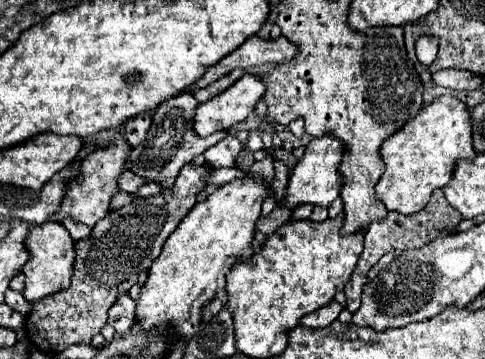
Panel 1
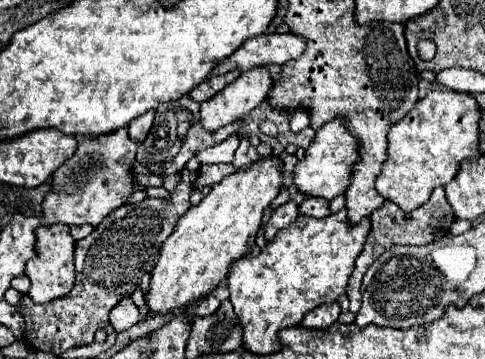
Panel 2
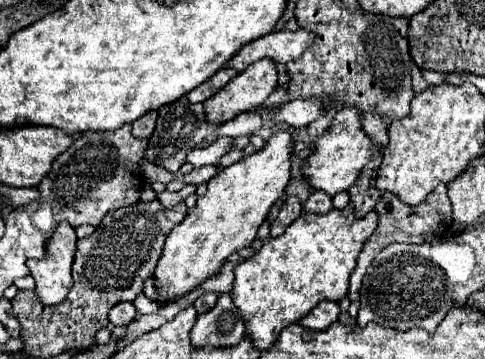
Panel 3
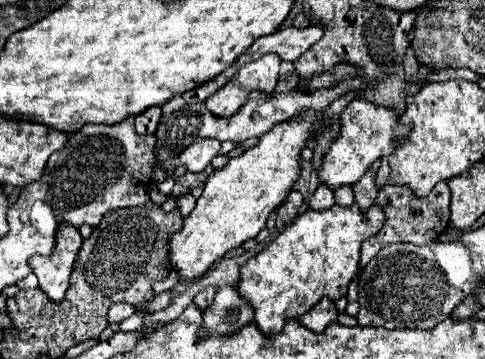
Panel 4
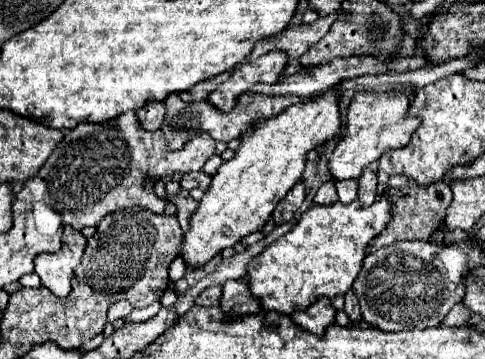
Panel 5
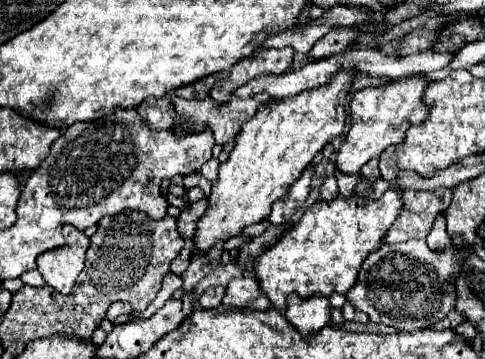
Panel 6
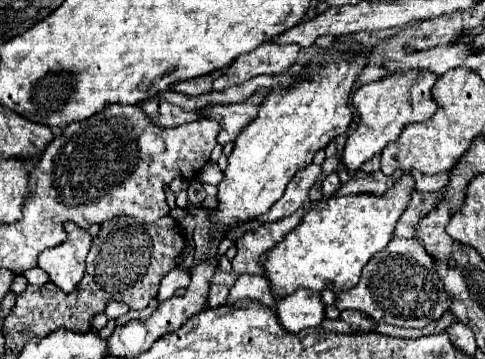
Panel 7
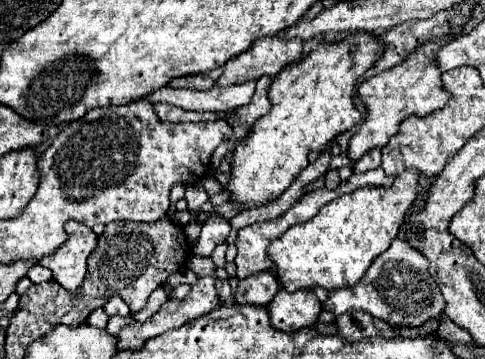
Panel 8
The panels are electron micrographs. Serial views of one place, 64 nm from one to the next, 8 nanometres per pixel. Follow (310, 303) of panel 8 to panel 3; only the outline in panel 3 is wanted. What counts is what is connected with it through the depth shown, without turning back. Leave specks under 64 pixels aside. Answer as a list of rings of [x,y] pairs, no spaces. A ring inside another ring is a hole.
[[[324,300],[316,308],[312,308],[312,312],[308,312],[308,316],[304,316],[304,320],[300,320],[300,324],[310,330],[324,330],[332,322],[338,320],[338,314],[340,314],[338,302]]]

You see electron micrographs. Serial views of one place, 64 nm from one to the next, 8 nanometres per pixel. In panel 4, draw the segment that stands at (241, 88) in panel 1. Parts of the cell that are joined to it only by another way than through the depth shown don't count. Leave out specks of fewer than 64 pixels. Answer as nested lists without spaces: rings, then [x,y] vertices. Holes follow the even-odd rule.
[[[266,54],[260,60],[244,64],[232,80],[216,94],[212,94],[204,104],[206,108],[218,116],[228,118],[240,110],[240,106],[248,100],[248,94],[258,90],[264,94],[272,94],[278,82],[280,60],[276,54]]]

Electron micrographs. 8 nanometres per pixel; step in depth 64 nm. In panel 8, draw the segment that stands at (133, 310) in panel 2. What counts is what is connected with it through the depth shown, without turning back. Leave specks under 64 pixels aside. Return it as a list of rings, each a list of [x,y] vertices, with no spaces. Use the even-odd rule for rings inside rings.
[[[112,296],[108,304],[104,306],[104,310],[108,316],[128,316],[130,314],[130,308],[124,304],[124,300],[120,300],[120,296]]]

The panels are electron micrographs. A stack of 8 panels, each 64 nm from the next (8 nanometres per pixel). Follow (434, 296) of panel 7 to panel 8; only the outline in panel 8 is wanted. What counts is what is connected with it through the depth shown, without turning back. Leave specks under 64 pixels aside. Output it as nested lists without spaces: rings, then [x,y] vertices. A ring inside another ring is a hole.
[[[394,238],[390,248],[370,264],[356,286],[350,290],[332,290],[330,298],[322,306],[336,316],[348,310],[364,310],[384,322],[392,322],[394,326],[422,326],[444,312],[444,298],[440,292],[434,292],[428,260],[422,256],[422,252],[412,248],[406,240]]]

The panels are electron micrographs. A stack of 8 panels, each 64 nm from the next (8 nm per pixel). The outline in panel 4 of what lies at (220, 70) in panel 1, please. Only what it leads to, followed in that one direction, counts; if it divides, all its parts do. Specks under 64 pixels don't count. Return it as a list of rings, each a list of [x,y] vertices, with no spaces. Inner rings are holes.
[[[308,26],[308,28],[282,28],[274,34],[258,38],[244,56],[240,56],[236,62],[238,66],[244,66],[252,60],[262,58],[264,54],[278,54],[282,60],[294,62],[300,58],[314,42],[322,38],[322,28],[320,26]]]

